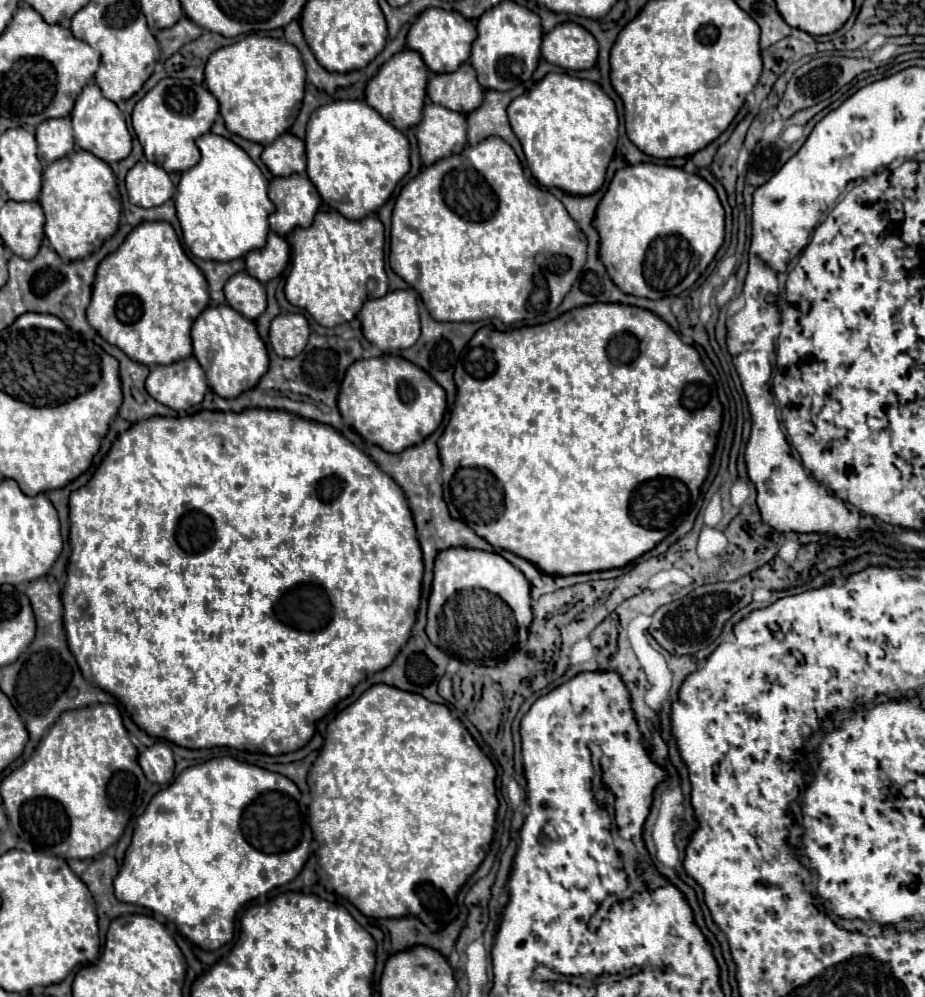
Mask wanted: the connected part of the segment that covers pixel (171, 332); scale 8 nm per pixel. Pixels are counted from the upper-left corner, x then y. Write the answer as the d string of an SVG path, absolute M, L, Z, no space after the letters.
M163 220L141 222L135 226L125 242L111 254L107 254L97 266L93 298L87 308L89 324L101 334L103 340L121 348L135 362L153 366L153 364L169 364L191 354L191 324L209 304L209 286L205 282L203 272L193 264L193 260L185 254L173 226Z

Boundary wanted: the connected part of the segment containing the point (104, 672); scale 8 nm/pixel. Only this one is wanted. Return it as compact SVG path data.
M249 408L243 412L209 412L201 410L191 416L183 418L165 418L165 416L153 416L147 420L141 420L133 424L127 432L123 432L103 458L101 466L93 474L93 478L79 490L71 492L69 498L69 516L71 516L71 532L69 532L69 544L71 544L71 556L69 556L69 568L67 568L67 582L61 594L63 600L63 624L67 632L69 650L75 656L83 676L87 682L99 686L101 690L113 694L123 702L127 712L131 714L133 722L145 730L149 736L169 740L183 748L215 748L215 746L229 746L237 750L249 750L249 752L263 752L263 754L287 754L301 746L305 746L313 732L317 720L321 720L339 700L347 698L353 688L369 674L379 672L387 668L393 658L399 654L401 646L409 640L411 628L415 624L415 614L419 608L421 598L421 580L423 580L423 558L421 548L415 536L415 524L411 518L411 510L407 506L405 494L397 482L385 474L365 452L361 452L353 442L349 442L343 434L339 434L335 428L319 422L305 420L301 416L289 414L285 410L265 410L265 408Z

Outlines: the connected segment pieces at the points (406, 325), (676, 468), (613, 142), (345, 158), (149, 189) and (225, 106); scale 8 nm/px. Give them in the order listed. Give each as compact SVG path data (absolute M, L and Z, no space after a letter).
M393 290L381 298L367 300L359 312L359 320L363 326L363 336L385 354L413 346L421 334L417 296L411 290Z
M589 304L589 306L579 306L573 308L565 314L561 314L559 318L545 322L545 324L537 324L537 326L523 326L523 328L515 328L509 332L499 332L495 330L495 326L483 326L481 330L475 332L475 336L469 340L469 344L463 348L463 354L455 366L453 372L453 380L457 384L457 400L455 406L451 410L451 418L437 442L439 446L439 456L441 456L441 474L443 474L443 496L445 502L449 504L451 516L455 520L461 520L463 524L467 524L469 528L473 528L477 532L477 536L485 538L493 548L503 548L509 550L529 562L533 562L539 570L547 572L547 574L559 574L559 576L567 576L567 574L581 574L581 572L597 572L597 570L611 570L611 568L623 568L627 564L631 564L635 558L639 558L641 554L649 552L651 548L655 548L667 534L671 534L687 516L689 508L693 506L693 502L699 498L699 488L709 472L709 464L711 464L711 454L714 453L717 437L721 429L721 402L717 398L717 390L713 384L713 378L709 376L709 372L703 368L703 362L699 358L699 352L693 346L687 346L671 328L667 322L663 322L657 314L653 314L651 310L645 308L637 308L637 306L627 306L627 304Z
M549 72L541 82L537 82L535 88L517 96L509 104L507 114L511 128L523 146L527 166L531 168L531 174L541 186L555 186L569 194L593 194L603 186L605 170L613 159L617 146L619 118L613 100L601 90L599 84L569 74Z
M337 100L319 106L307 124L307 176L317 186L321 198L345 214L345 218L365 218L377 212L387 198L393 194L397 182L409 172L409 142L395 126L391 126L377 110L373 110L365 100Z
M143 158L127 172L127 194L131 204L153 208L173 196L173 184L163 168Z
M251 34L209 56L205 86L217 98L227 130L265 146L285 134L295 122L303 102L305 68L293 44Z

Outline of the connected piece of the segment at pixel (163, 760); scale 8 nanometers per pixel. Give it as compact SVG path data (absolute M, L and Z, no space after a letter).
M157 742L145 748L145 752L139 754L139 764L149 782L165 784L173 778L173 766L175 766L173 752L171 746L165 742Z

